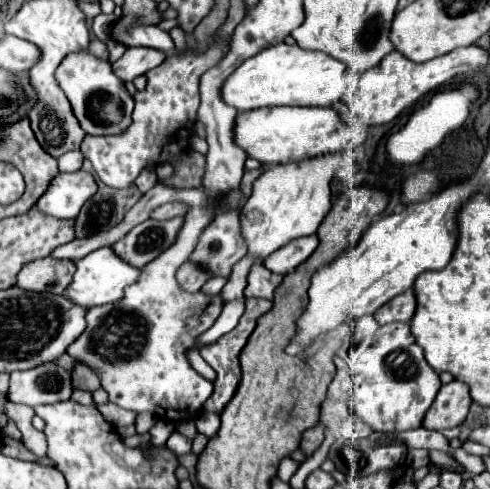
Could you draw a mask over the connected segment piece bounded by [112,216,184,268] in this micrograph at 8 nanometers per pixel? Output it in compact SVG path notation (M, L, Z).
M184 216L158 222L158 220L146 220L138 226L134 226L122 240L118 240L112 250L122 256L128 264L136 268L144 268L148 262L158 258L170 244L174 244L174 238L178 236L180 228L184 224Z

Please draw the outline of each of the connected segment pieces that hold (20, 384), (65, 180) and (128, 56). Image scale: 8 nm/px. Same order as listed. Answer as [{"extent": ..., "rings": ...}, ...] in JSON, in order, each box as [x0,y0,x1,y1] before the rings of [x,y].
[{"extent":[8,364,72,408],"rings":[[[42,364],[32,370],[12,372],[8,400],[36,408],[40,404],[54,404],[68,400],[72,394],[70,372],[56,364]]]},{"extent":[36,172,96,220],"rings":[[[88,172],[58,174],[42,198],[36,202],[36,208],[44,216],[54,216],[58,220],[72,220],[78,216],[82,204],[94,196],[96,182]]]},{"extent":[112,48,166,82],"rings":[[[128,48],[120,60],[112,64],[114,72],[124,80],[130,82],[140,74],[146,74],[148,70],[160,66],[164,62],[166,54],[162,50],[154,48]]]}]

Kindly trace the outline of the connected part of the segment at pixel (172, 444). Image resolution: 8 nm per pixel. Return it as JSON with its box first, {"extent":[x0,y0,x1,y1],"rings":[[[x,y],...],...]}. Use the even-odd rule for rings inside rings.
{"extent":[166,432,192,458],"rings":[[[174,432],[174,434],[168,438],[166,448],[170,448],[170,450],[180,458],[180,456],[184,456],[184,454],[188,454],[188,452],[190,452],[192,442],[190,442],[186,436],[182,436],[180,432]]]}

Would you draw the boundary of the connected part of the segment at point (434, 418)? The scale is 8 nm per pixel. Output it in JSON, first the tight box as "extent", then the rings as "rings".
{"extent":[424,380,472,430],"rings":[[[454,380],[450,384],[444,384],[440,392],[436,394],[436,400],[428,408],[424,416],[424,428],[426,430],[448,430],[456,428],[464,422],[468,408],[472,404],[472,398],[468,394],[468,386]]]}

